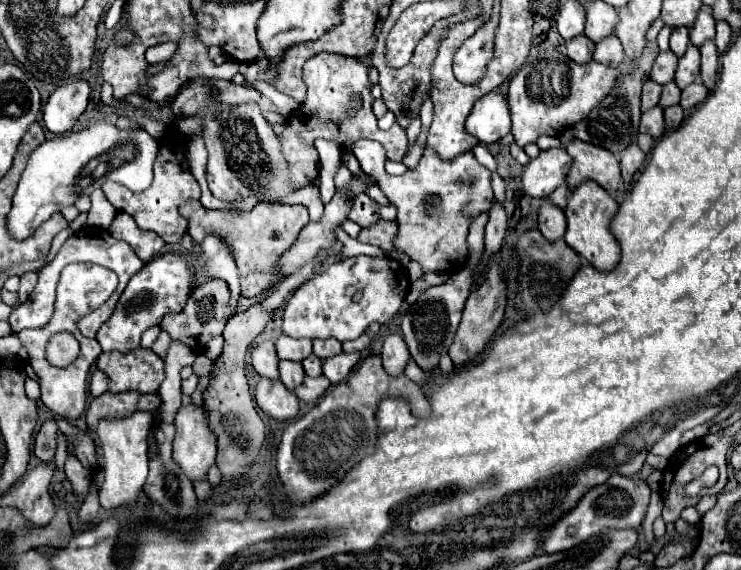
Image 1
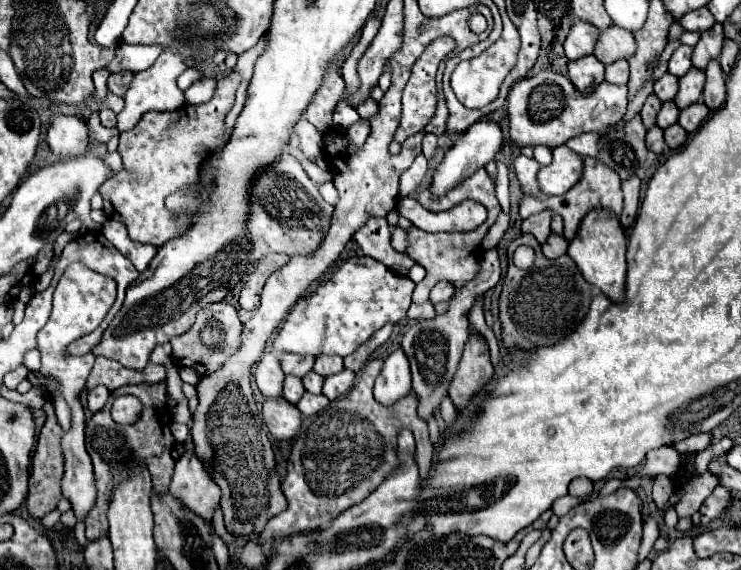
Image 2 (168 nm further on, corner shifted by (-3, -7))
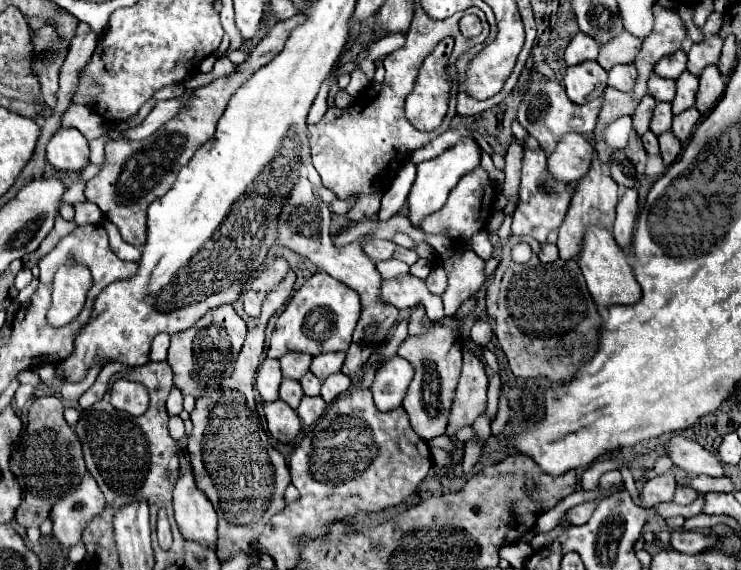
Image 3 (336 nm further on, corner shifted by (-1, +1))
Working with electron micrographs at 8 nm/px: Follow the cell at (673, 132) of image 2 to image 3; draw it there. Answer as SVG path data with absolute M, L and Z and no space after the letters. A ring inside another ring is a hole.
M666 131L664 135L660 135L658 141L660 141L660 153L664 159L664 165L668 167L670 163L676 161L678 153L682 151L682 143L676 139L676 135L672 135L672 131Z

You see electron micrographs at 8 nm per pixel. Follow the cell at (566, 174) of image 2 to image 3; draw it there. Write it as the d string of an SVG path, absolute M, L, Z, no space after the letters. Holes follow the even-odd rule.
M568 133L560 137L556 149L548 155L548 171L554 179L572 183L582 179L592 163L594 147L580 133Z

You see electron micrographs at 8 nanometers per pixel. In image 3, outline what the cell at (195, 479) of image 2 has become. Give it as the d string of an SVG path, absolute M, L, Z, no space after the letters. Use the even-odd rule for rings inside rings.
M180 471L174 483L174 517L184 539L196 539L214 549L216 511L210 499L196 487L192 471Z

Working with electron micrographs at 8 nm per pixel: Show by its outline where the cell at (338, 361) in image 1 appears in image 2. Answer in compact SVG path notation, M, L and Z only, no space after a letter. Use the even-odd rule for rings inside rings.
M344 369L342 373L338 373L338 375L330 375L330 377L324 379L324 389L322 389L322 393L324 393L330 401L334 401L334 399L346 395L346 391L354 385L354 379L356 379L356 375L354 375L352 371L346 371L346 369Z

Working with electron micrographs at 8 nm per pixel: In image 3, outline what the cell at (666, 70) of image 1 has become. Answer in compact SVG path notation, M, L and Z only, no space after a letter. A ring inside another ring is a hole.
M652 73L648 79L648 93L656 101L672 101L674 93L676 93L676 85L672 79L664 79L664 77Z

